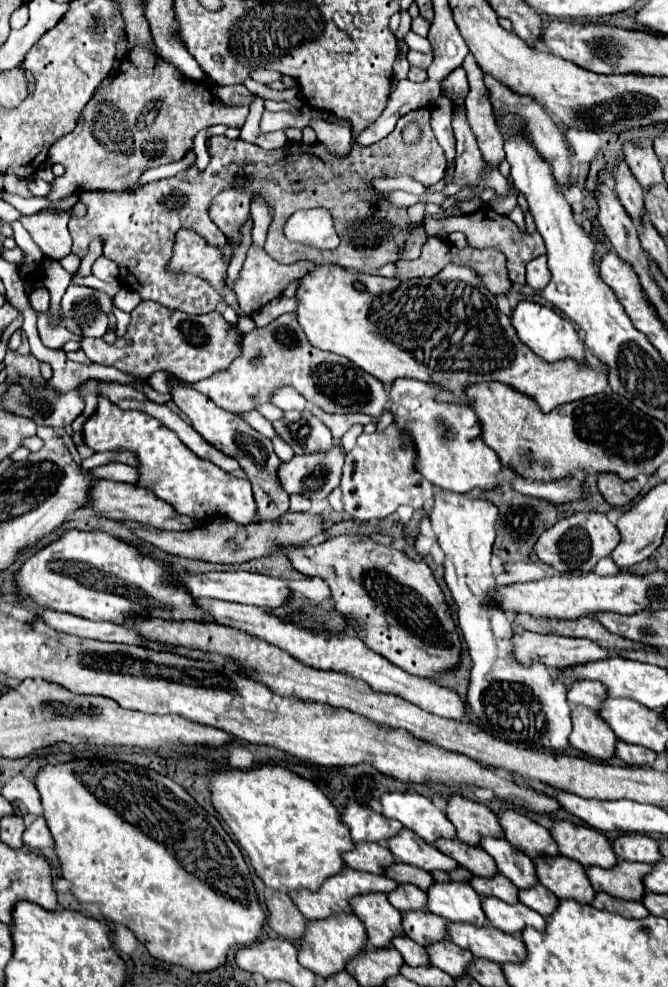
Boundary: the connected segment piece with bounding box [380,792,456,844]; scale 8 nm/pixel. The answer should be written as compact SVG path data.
M390 792L380 798L382 814L386 818L402 822L404 828L416 832L424 842L432 844L438 838L456 838L454 824L422 794Z

